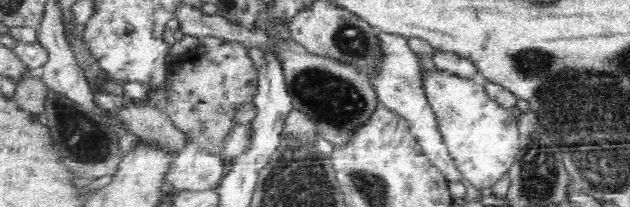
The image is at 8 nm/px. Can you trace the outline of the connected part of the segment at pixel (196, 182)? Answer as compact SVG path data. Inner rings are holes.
M193 143L177 155L162 178L165 191L217 190L223 180L225 159L199 151Z

